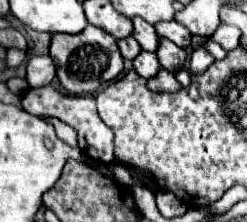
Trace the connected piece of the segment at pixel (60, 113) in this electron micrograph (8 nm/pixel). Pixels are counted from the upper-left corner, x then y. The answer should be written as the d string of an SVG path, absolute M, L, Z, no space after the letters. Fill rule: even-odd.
M44 85L44 87L36 87L36 89L30 87L28 91L22 93L22 109L26 109L32 115L38 115L38 117L56 117L56 119L68 123L70 127L76 129L78 147L86 157L90 157L94 161L102 161L102 163L114 161L114 133L98 117L92 95L68 95L68 93L54 89L52 85Z

